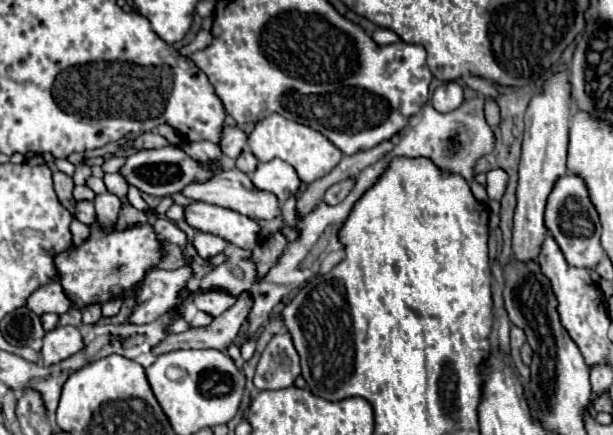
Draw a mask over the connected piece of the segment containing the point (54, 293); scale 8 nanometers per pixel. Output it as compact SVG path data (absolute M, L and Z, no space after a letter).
M54 283L54 285L44 285L42 289L38 289L30 297L30 301L26 305L36 315L44 315L44 313L64 315L64 313L70 311L72 299L64 293L64 289L62 289L60 283Z

